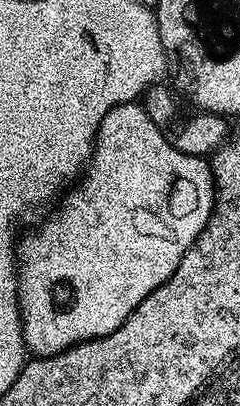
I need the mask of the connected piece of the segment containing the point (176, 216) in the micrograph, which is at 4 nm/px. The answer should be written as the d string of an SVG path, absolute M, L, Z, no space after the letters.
M129 101L123 105L112 107L112 111L108 111L108 115L104 115L98 133L94 137L94 155L90 158L77 182L77 184L79 183L78 189L71 188L57 202L58 210L35 233L30 233L27 237L25 234L17 242L18 309L22 313L22 334L26 340L27 350L31 354L39 357L51 357L57 353L63 353L64 350L70 349L74 345L91 341L93 337L103 337L119 329L124 323L124 319L128 319L128 315L132 315L132 311L136 311L136 307L140 307L142 300L148 295L152 295L152 291L156 291L156 287L163 285L176 271L180 259L187 253L190 244L198 238L200 231L208 223L210 212L214 209L215 191L214 171L211 162L206 157L193 157L180 151L174 146L173 140L166 136L167 134L159 129L156 123L152 123L152 119L148 119L145 104Z

